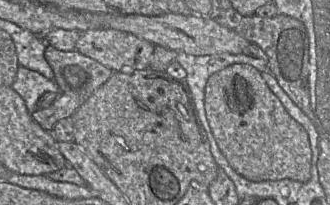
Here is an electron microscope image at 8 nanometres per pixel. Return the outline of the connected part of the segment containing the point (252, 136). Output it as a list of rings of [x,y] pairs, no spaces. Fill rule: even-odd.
[[[238,63],[212,74],[205,87],[205,112],[218,147],[244,178],[256,182],[310,179],[312,152],[307,131],[288,114],[253,66]]]

